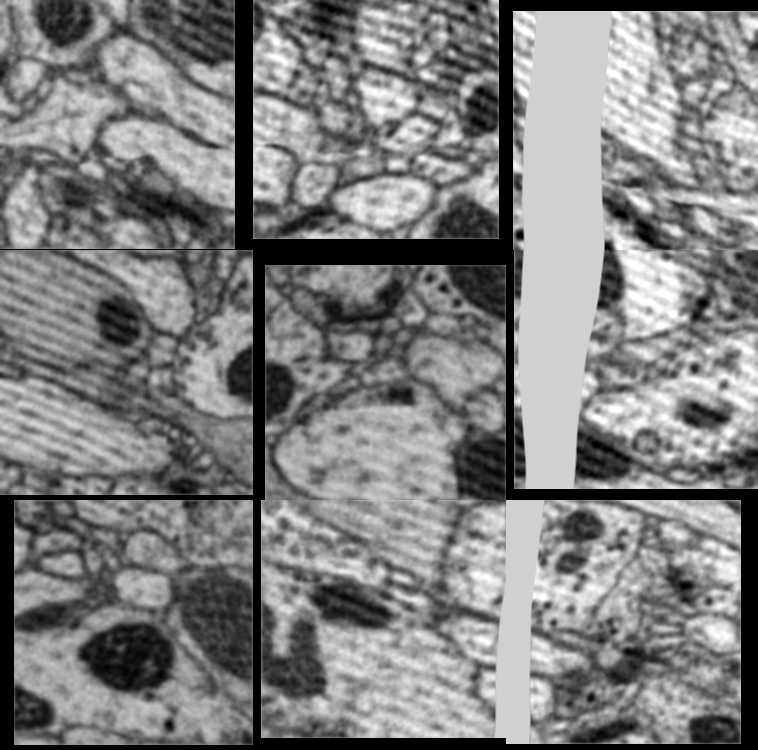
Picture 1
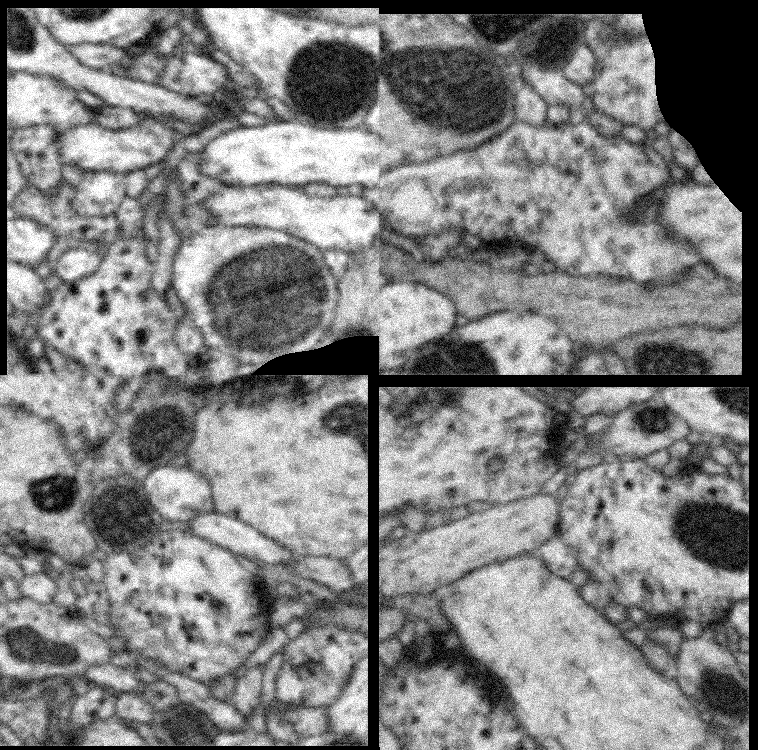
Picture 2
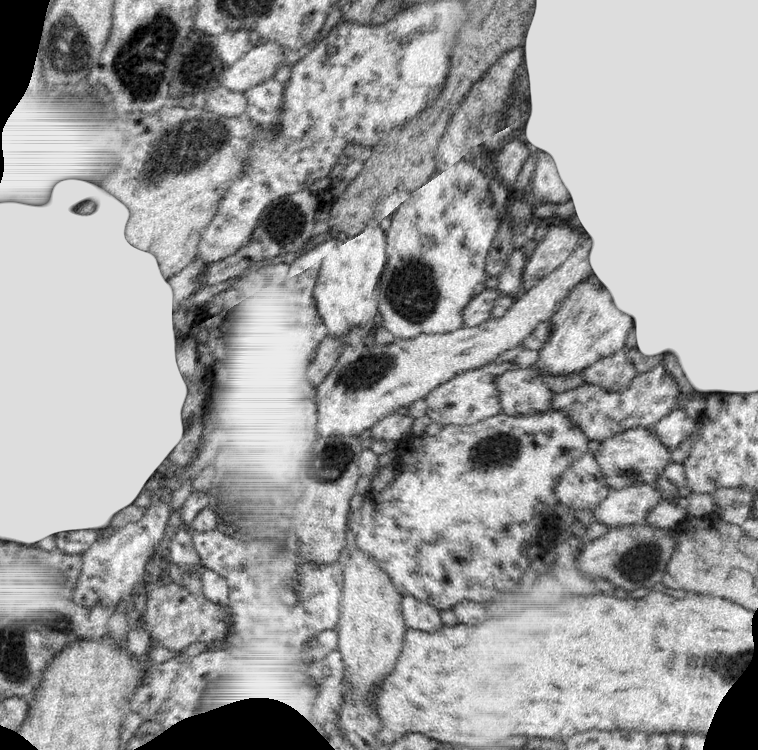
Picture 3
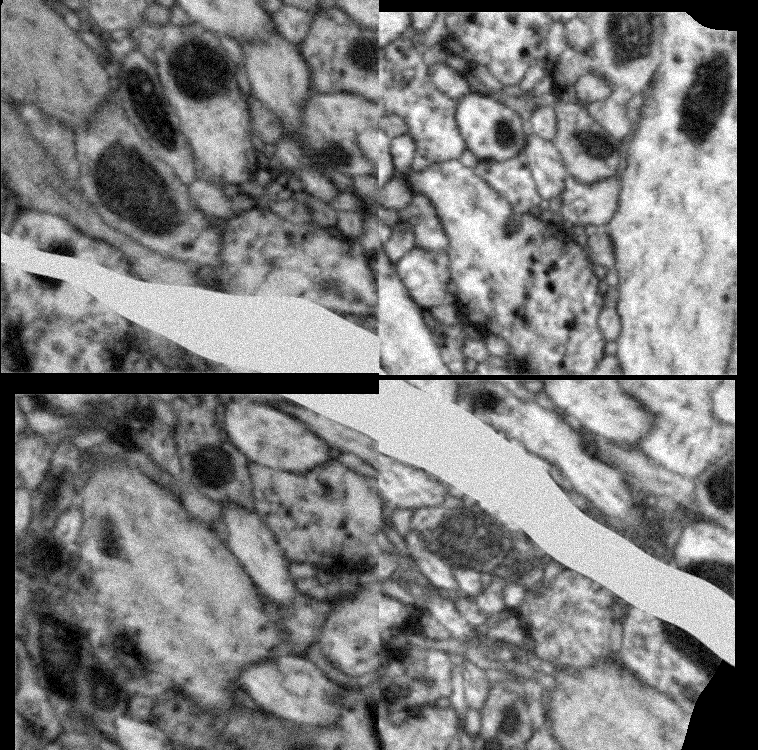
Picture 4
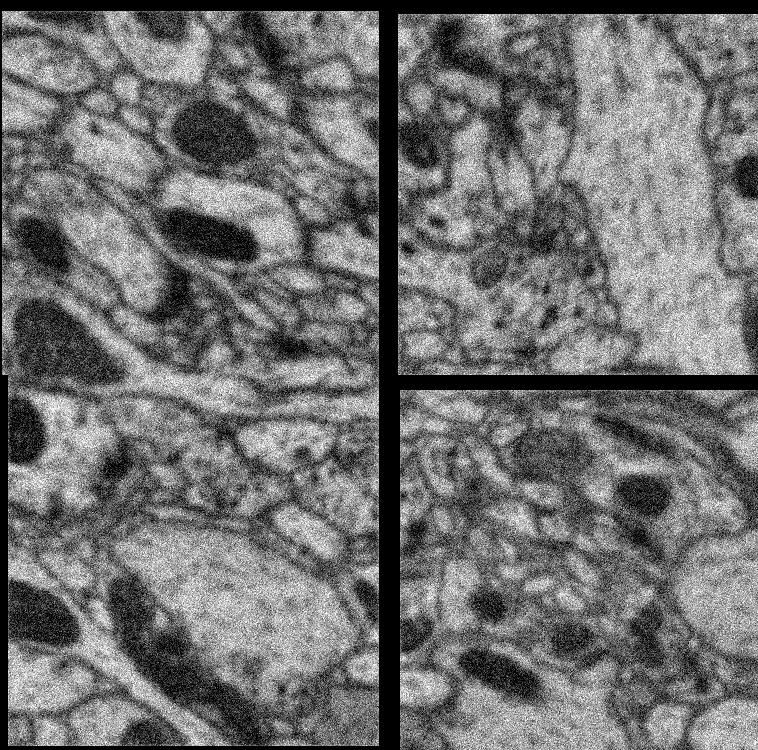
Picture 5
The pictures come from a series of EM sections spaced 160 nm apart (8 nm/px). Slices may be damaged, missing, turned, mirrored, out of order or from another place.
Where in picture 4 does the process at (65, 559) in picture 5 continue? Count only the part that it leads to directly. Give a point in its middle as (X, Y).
(33, 458)

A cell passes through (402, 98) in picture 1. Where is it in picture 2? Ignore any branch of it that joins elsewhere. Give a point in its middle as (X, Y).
(75, 263)

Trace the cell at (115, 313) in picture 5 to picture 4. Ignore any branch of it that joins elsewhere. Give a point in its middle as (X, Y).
(207, 196)

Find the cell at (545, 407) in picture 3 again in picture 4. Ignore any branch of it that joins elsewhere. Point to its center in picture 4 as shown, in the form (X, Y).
(404, 239)

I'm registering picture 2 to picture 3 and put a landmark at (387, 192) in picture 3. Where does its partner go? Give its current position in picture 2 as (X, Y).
(545, 312)

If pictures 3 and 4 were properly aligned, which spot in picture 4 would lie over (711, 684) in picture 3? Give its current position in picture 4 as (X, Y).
(729, 104)

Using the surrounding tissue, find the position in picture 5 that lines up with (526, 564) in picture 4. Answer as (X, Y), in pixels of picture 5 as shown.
(628, 464)

